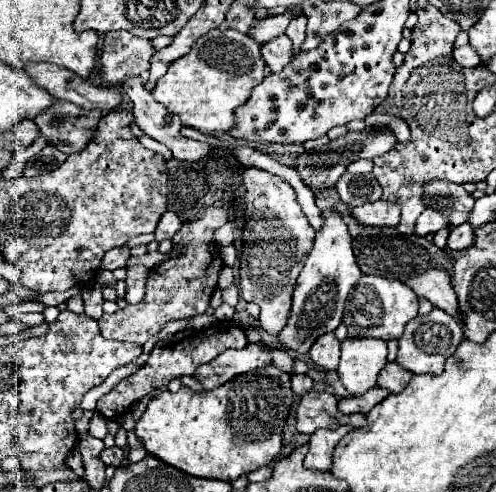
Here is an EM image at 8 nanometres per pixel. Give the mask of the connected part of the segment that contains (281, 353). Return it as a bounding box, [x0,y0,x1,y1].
[270,348,294,374]

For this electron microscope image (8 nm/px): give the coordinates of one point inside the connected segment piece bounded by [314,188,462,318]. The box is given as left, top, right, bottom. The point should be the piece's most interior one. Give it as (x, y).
(417, 262)

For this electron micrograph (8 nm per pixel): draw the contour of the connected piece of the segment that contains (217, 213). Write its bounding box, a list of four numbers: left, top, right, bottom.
[98,208,228,344]

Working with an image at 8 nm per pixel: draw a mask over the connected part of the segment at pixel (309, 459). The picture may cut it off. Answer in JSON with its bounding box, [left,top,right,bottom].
[306,426,354,470]

